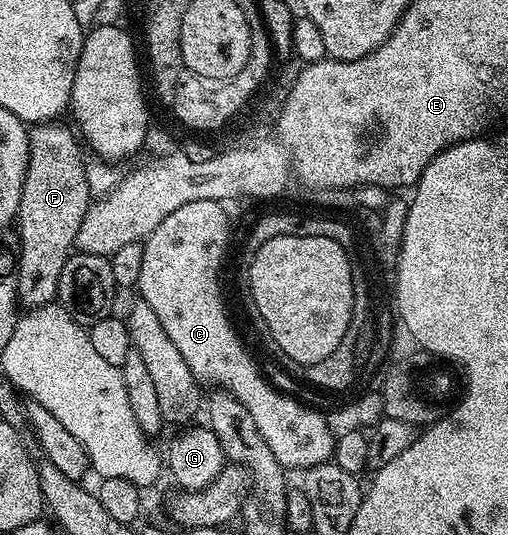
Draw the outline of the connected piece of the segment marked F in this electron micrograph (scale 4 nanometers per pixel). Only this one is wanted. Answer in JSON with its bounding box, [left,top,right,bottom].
[16,122,92,308]

